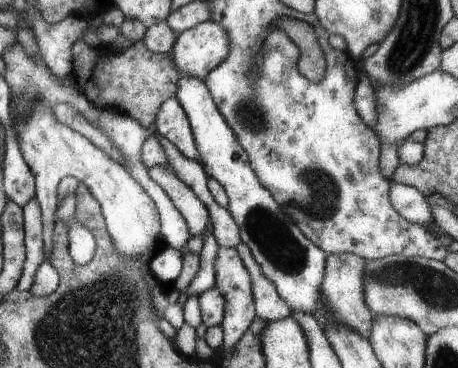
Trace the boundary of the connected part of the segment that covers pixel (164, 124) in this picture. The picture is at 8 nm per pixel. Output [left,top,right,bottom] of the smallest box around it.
[154,97,200,162]

